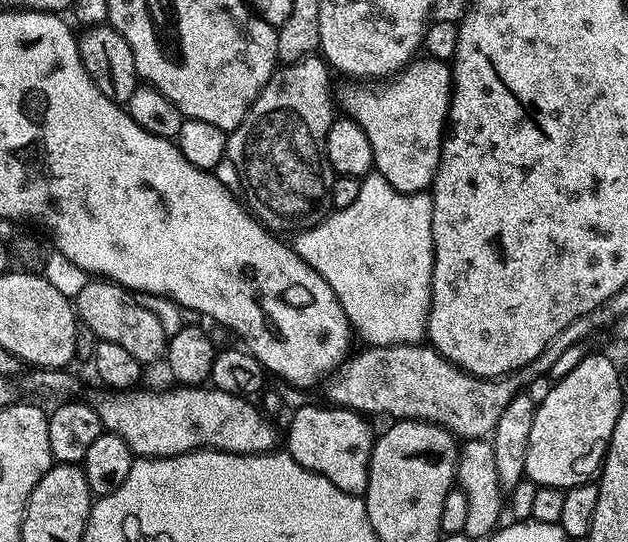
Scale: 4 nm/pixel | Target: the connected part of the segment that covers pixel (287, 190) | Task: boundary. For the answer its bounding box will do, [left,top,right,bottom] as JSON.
[226,54,336,233]

